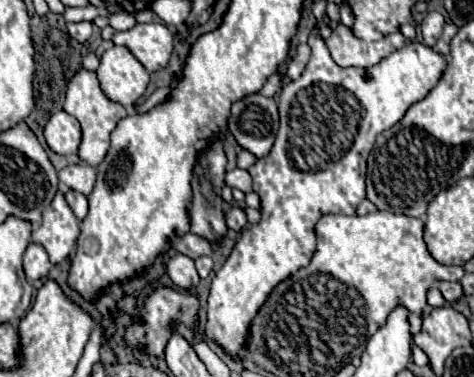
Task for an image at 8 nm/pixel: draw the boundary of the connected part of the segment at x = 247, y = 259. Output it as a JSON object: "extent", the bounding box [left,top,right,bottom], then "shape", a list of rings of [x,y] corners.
{"extent":[206,23,446,359],"shape":[[[320,23],[312,29],[308,37],[312,57],[302,77],[282,87],[278,99],[280,129],[276,135],[276,143],[266,157],[258,159],[258,163],[248,169],[254,179],[254,193],[258,193],[262,199],[262,219],[258,225],[250,225],[240,233],[240,239],[236,241],[230,257],[210,285],[206,307],[206,337],[210,337],[218,347],[222,347],[232,359],[238,359],[240,353],[246,351],[246,343],[250,339],[250,325],[272,289],[310,263],[316,251],[314,225],[318,223],[318,219],[326,213],[356,213],[356,207],[366,197],[366,157],[374,147],[378,133],[394,127],[404,117],[410,105],[424,99],[446,69],[444,55],[420,41],[408,41],[402,49],[368,69],[344,69],[332,61],[324,39],[318,35],[318,29]]]}

